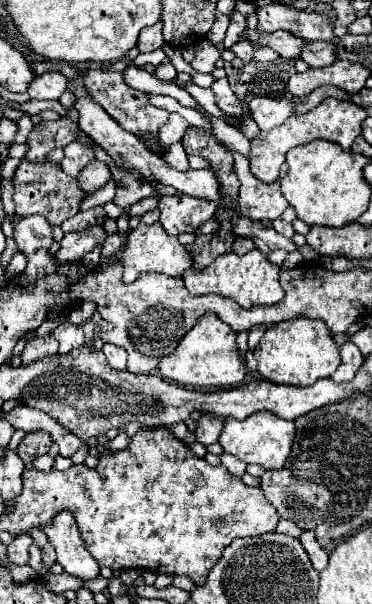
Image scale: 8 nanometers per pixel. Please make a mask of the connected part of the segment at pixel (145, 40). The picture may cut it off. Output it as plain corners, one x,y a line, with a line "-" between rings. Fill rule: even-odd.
162,22
154,24
154,26
148,26
140,32
140,38
138,38
138,50
140,52
152,52
152,50
158,50
164,46
164,38
162,38

